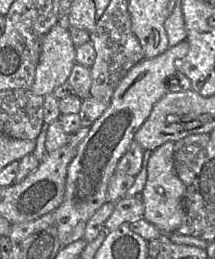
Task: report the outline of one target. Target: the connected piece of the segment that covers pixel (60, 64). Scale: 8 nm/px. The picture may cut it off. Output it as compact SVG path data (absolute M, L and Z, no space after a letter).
M56 24L42 40L41 55L30 91L45 97L67 82L76 64L75 54L76 47L69 31Z

